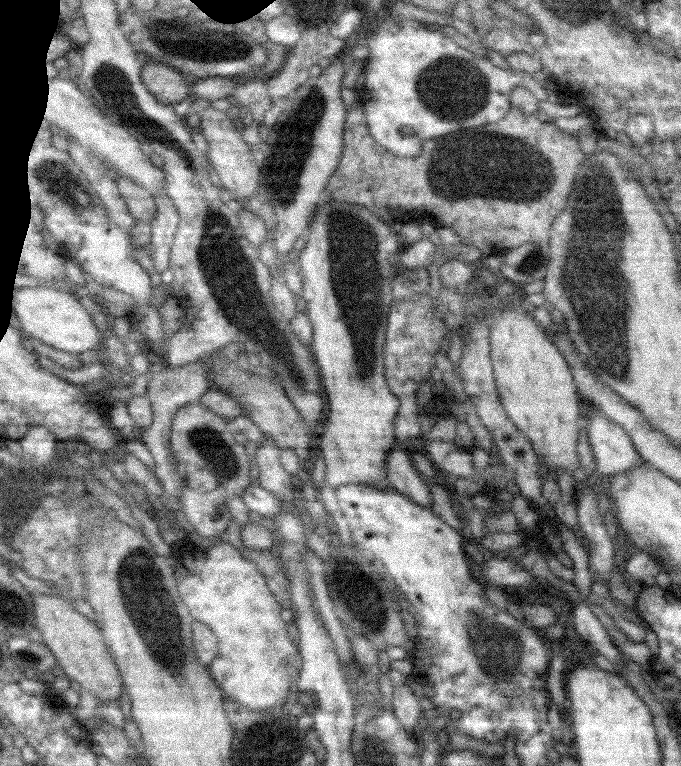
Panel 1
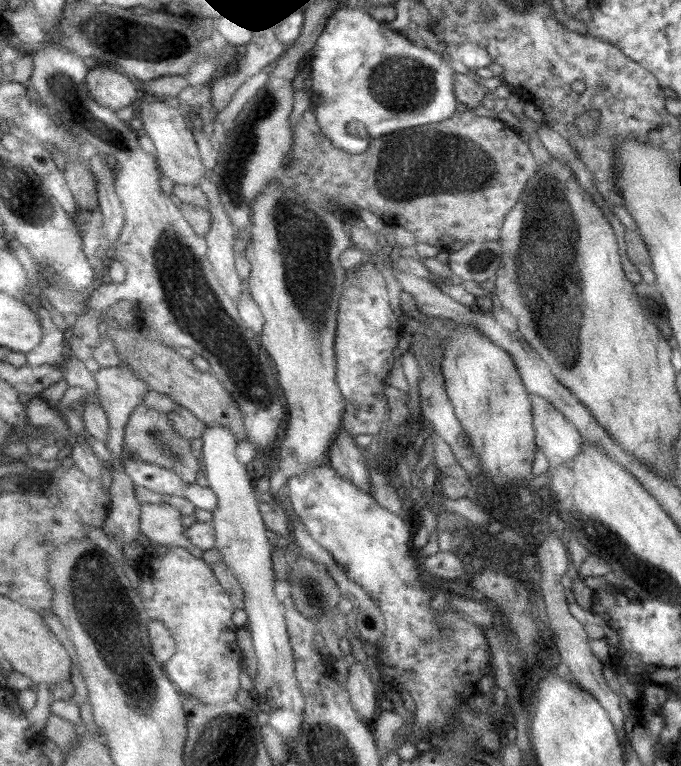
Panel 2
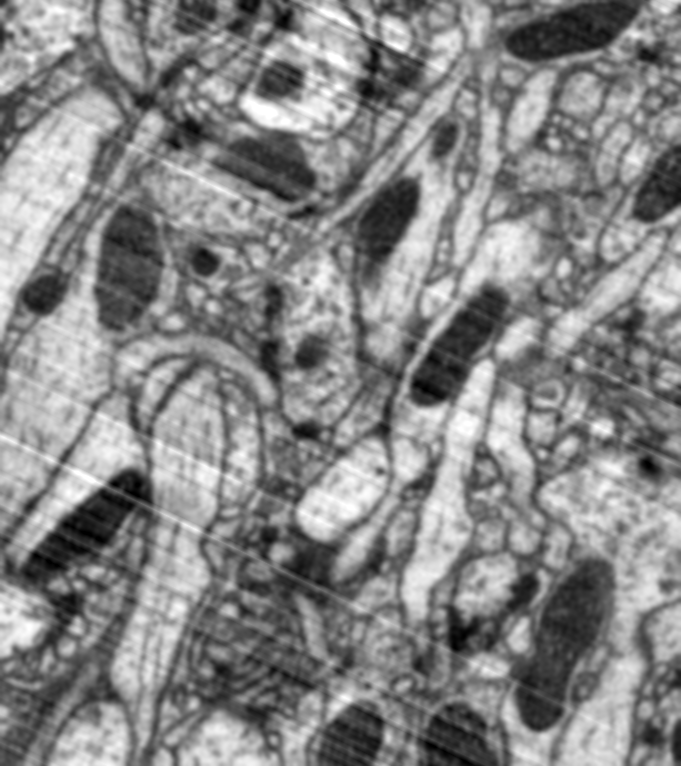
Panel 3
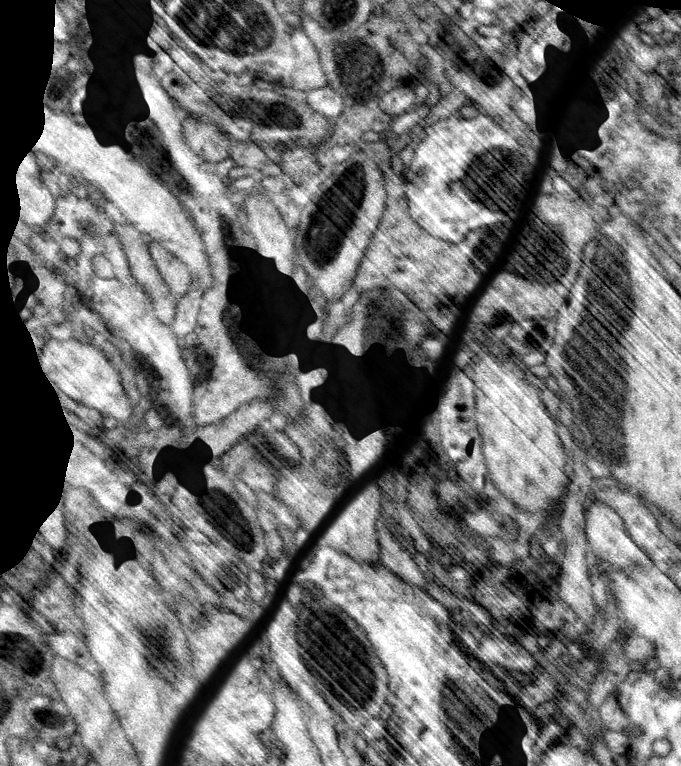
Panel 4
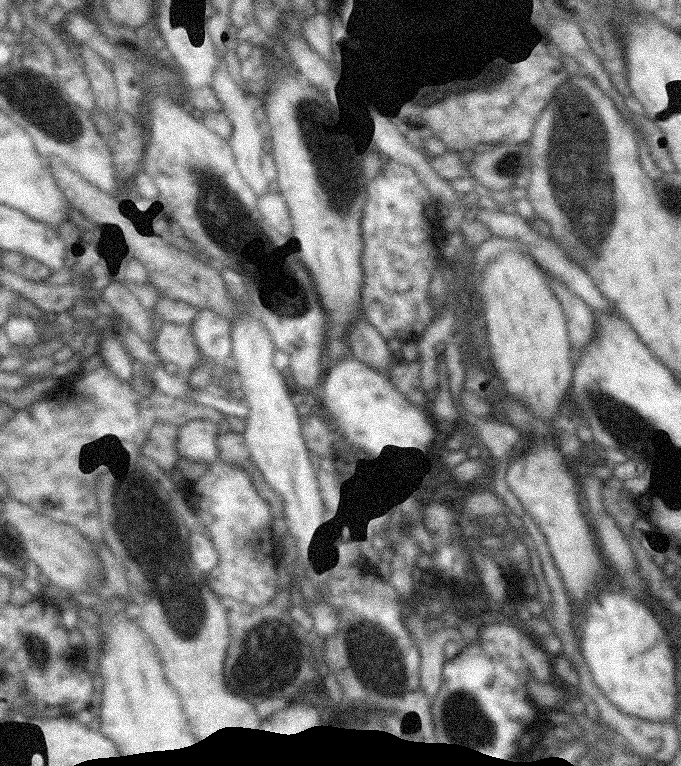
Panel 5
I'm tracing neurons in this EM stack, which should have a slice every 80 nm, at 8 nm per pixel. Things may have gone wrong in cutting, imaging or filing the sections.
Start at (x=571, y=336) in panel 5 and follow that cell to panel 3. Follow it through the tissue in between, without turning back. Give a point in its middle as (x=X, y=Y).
(x=159, y=381)

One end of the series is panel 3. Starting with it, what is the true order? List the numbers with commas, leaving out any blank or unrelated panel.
3, 5, 2, 1, 4

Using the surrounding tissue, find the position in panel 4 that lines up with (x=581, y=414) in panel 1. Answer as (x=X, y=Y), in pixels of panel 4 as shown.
(x=571, y=492)

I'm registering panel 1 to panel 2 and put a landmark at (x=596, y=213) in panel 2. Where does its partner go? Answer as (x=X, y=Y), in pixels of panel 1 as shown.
(x=645, y=216)

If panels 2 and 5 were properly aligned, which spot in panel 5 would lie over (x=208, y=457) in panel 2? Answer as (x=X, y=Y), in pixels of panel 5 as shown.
(x=243, y=368)

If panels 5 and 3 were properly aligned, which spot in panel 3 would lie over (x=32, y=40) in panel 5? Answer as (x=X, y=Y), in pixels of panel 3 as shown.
(x=673, y=123)

